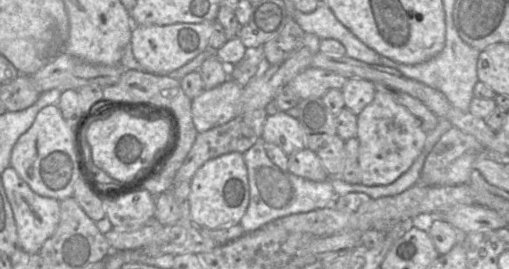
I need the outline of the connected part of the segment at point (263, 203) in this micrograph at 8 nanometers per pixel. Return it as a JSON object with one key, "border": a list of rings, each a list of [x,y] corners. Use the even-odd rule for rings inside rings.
{"border":[[[259,140],[242,154],[248,173],[250,202],[239,222],[246,233],[252,233],[268,223],[288,215],[306,213],[328,207],[334,196],[329,180],[311,181],[282,170],[268,157],[263,140]]]}

